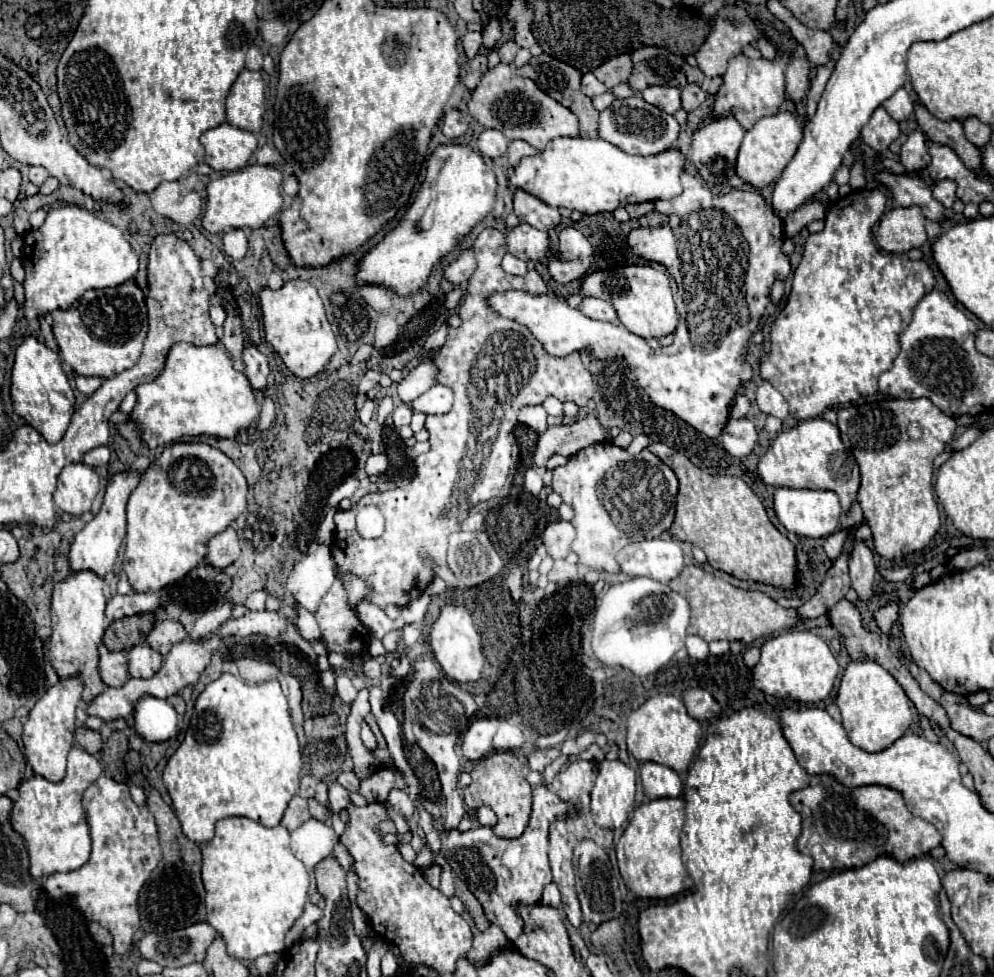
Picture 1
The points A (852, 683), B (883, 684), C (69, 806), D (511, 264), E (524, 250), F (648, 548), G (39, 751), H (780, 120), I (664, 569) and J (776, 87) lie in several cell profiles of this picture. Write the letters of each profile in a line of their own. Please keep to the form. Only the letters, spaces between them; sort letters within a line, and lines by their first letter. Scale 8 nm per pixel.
A B
C
D
E
F I
G
H
J

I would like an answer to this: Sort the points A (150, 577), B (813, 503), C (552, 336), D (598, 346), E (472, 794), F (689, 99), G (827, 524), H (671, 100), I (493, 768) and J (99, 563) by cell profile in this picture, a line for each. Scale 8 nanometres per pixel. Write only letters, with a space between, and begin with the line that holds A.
A
B G
C D
E I
F
H
J

